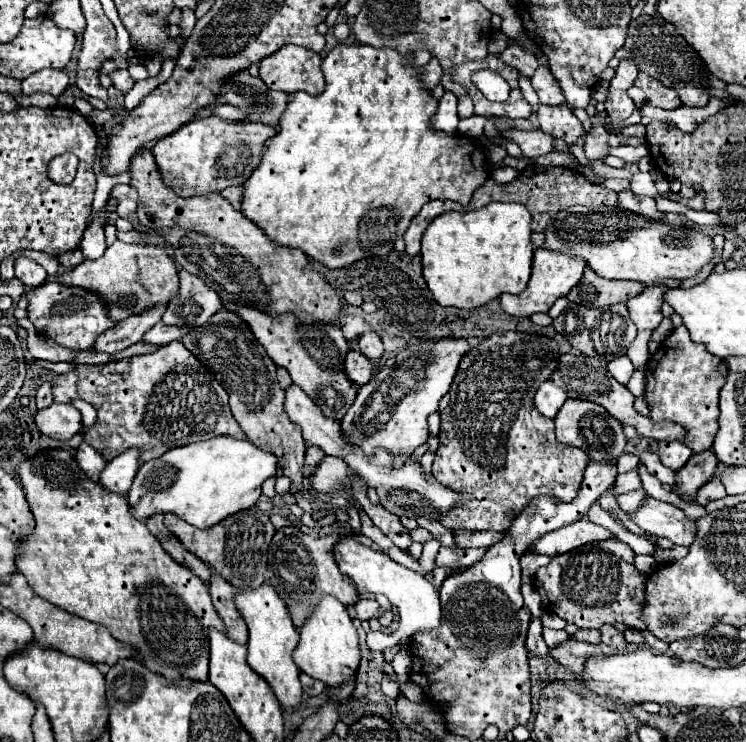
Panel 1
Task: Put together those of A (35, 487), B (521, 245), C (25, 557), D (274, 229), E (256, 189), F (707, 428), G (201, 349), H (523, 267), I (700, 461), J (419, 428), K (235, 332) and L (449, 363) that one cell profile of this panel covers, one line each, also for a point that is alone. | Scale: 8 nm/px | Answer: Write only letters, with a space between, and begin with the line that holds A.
A C
B H
D E
F
G K
I
J L

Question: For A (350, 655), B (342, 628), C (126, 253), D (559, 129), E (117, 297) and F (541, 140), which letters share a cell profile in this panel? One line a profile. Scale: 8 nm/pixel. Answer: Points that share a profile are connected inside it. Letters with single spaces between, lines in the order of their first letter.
A B
C E
D
F

